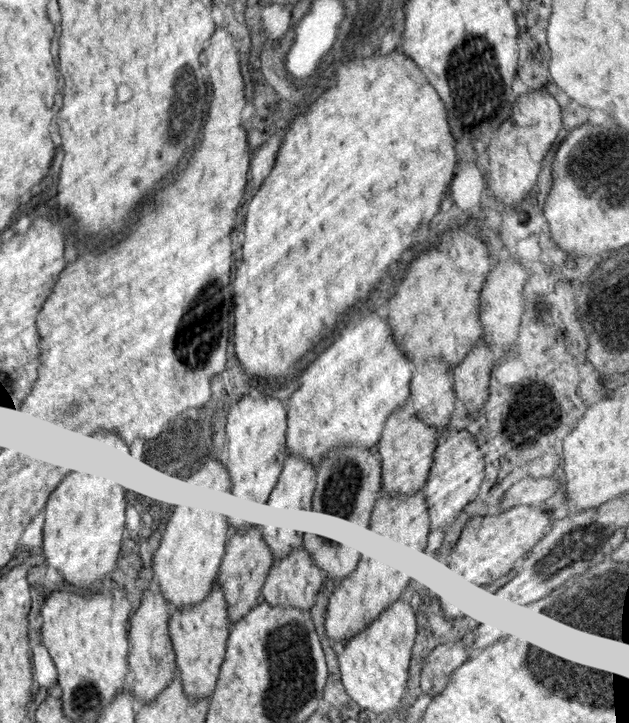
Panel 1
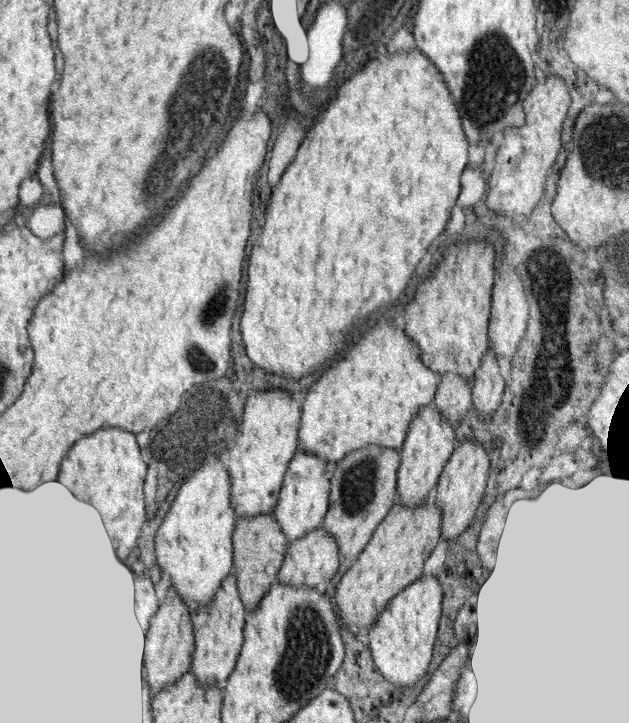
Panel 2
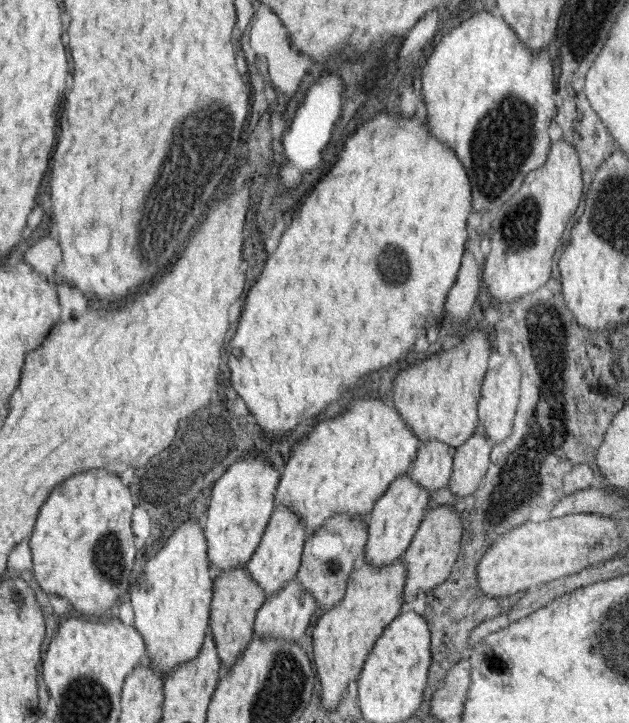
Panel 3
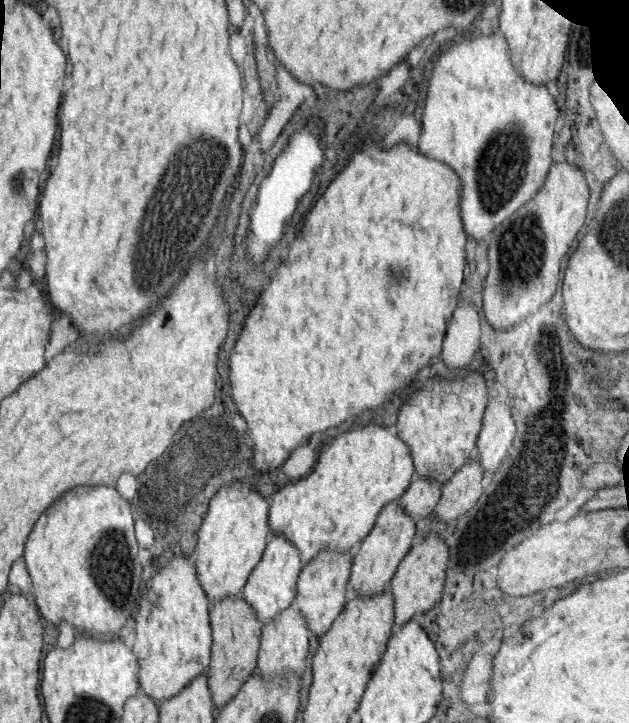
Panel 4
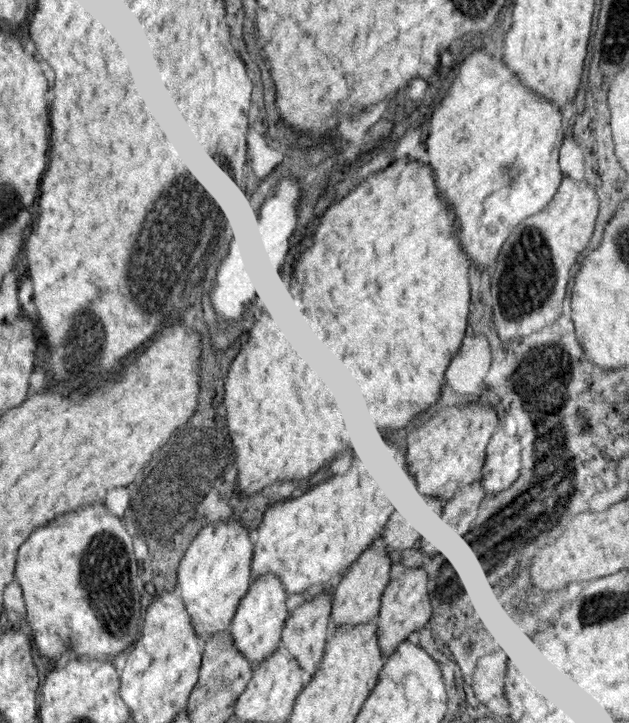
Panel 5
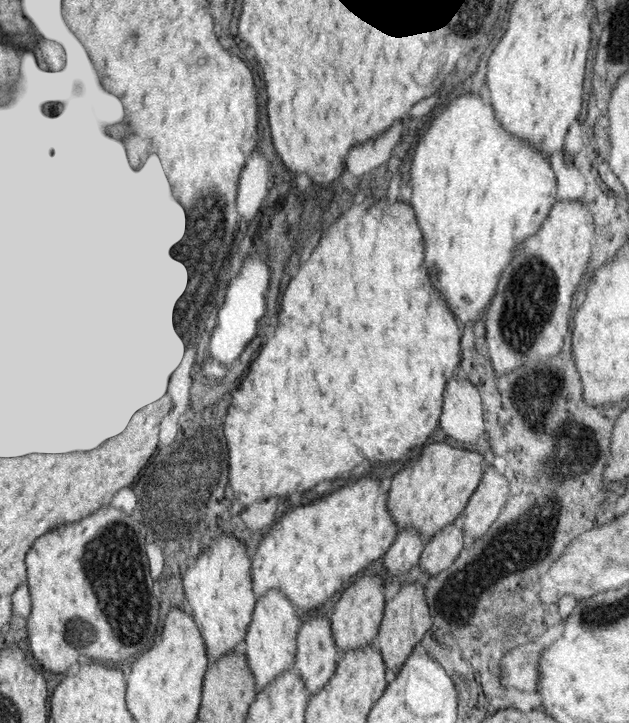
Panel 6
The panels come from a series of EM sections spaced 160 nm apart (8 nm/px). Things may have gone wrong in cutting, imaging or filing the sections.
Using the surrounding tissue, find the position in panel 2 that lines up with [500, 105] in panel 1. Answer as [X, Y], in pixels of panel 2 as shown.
[512, 76]

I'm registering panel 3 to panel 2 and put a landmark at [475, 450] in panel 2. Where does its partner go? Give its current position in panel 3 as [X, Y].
[458, 486]

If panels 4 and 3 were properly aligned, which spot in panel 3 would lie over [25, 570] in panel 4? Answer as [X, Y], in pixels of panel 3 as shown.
[25, 570]

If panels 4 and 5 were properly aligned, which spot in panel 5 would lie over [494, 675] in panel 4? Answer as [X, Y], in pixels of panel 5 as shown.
[486, 681]

